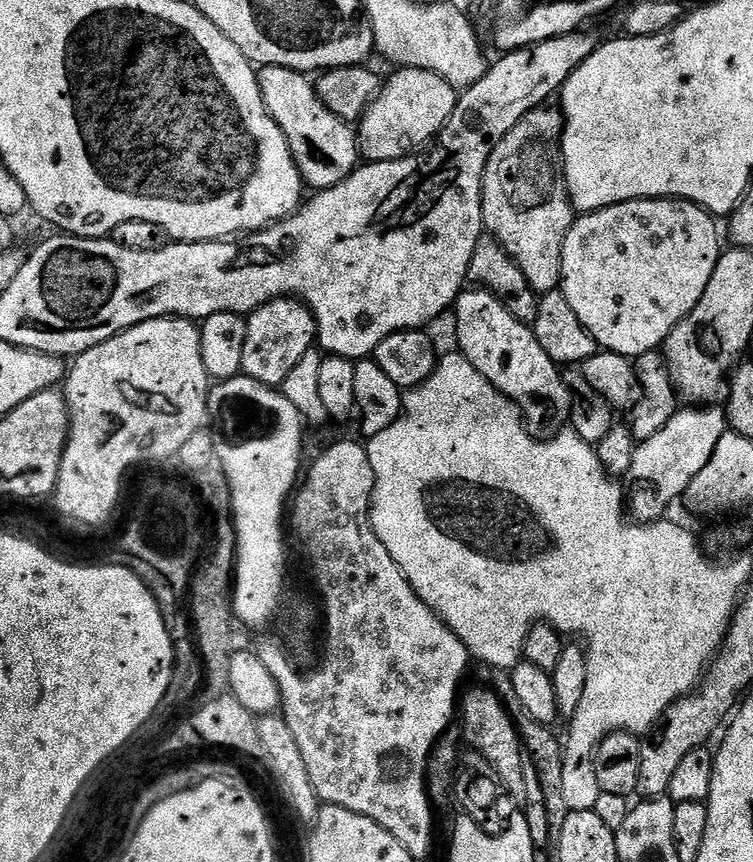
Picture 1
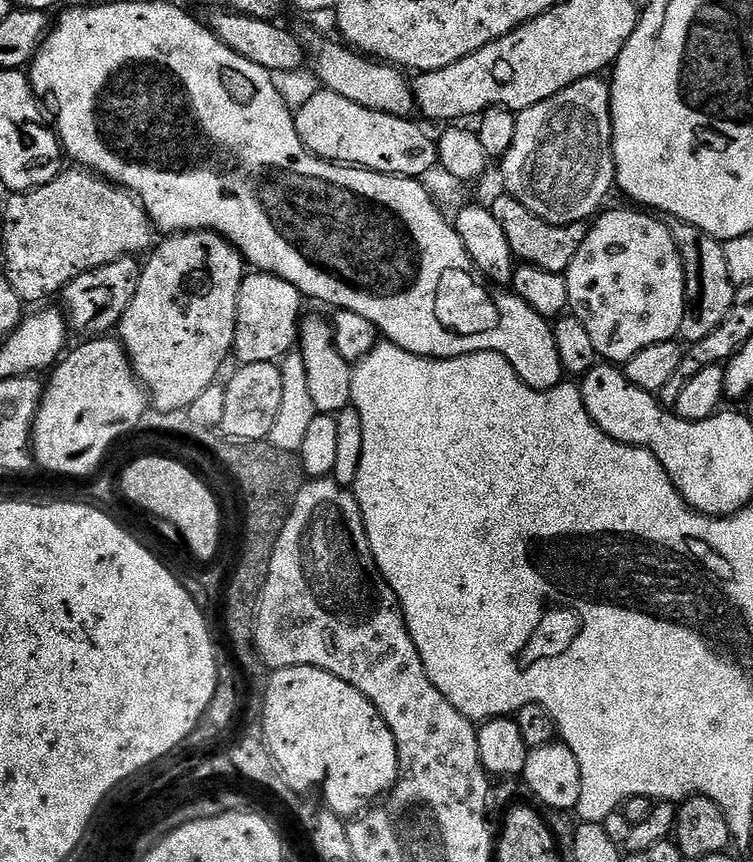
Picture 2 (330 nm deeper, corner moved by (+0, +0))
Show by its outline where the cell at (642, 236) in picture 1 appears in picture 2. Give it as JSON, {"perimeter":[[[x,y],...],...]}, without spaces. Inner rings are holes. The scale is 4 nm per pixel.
{"perimeter":[[[644,210],[608,211],[601,211],[591,221],[582,246],[578,246],[578,254],[574,254],[574,262],[570,262],[566,273],[568,307],[571,315],[586,326],[586,334],[590,334],[590,342],[594,342],[597,357],[622,366],[634,358],[638,350],[679,337],[684,313],[684,267],[665,221],[655,220],[660,218]]]}

